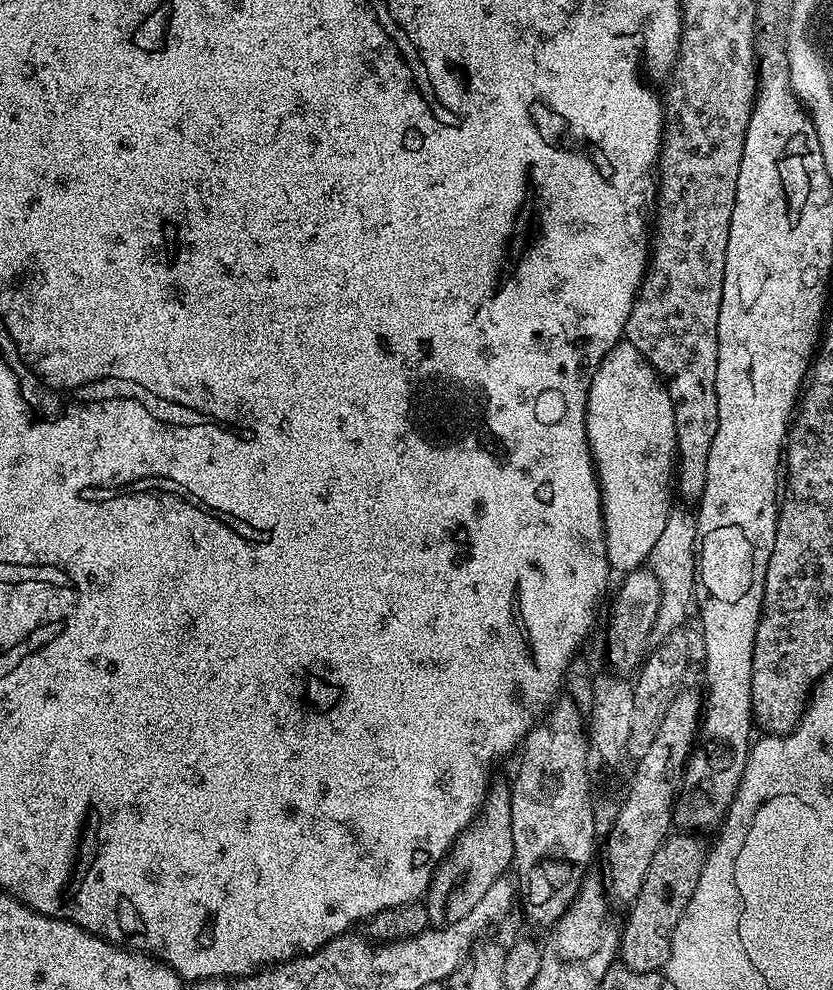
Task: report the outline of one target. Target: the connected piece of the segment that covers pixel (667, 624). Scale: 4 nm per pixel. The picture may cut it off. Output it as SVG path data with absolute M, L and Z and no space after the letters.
M675 505L668 511L665 529L654 544L654 549L648 555L646 566L655 574L661 585L660 604L655 624L652 626L651 639L660 640L674 631L679 631L691 609L698 569L696 566L695 543L697 536L696 513L690 507Z

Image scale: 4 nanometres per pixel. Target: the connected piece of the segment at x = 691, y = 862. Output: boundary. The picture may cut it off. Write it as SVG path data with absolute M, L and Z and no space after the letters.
M683 830L670 834L658 846L658 854L650 861L650 867L646 870L646 878L642 881L642 890L638 898L633 900L627 909L628 921L623 921L620 933L620 950L618 960L623 967L629 968L632 972L660 972L663 964L672 956L672 935L688 908L688 903L695 901L700 887L700 875L706 855L706 844L703 844L701 837L696 834L689 834Z

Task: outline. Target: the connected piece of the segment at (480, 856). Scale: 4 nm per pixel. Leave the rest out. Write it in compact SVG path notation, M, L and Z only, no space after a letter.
M493 783L484 796L484 805L478 809L476 817L464 829L464 833L452 843L452 849L448 855L436 865L426 899L423 901L423 906L428 911L428 923L433 929L449 928L454 926L454 922L462 922L462 918L466 918L466 914L470 914L474 910L474 906L478 906L478 902L482 902L486 890L490 890L490 886L494 886L494 882L498 882L507 873L504 872L507 868L513 867L514 830L510 826L511 801L511 787L507 783Z

